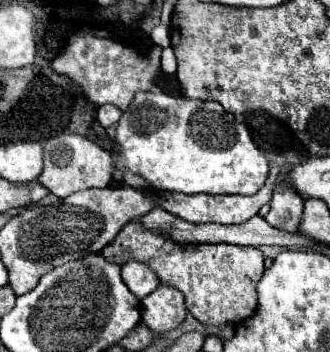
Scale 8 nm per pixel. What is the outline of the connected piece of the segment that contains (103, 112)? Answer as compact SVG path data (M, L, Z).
M106 103L106 105L100 105L100 107L98 107L98 121L100 121L102 127L114 125L114 123L120 119L120 115L122 115L122 111L120 111L116 105Z

